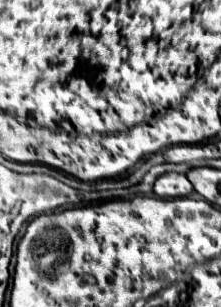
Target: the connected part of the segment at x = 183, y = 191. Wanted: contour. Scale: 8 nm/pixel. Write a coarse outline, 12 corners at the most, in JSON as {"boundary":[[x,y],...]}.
{"boundary":[[165,173],[155,181],[161,199],[187,197],[193,193],[183,173]]}

